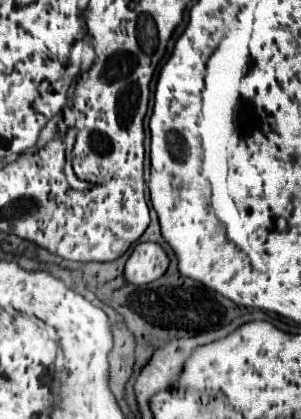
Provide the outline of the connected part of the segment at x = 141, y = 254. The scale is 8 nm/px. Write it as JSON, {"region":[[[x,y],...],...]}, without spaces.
{"region":[[[140,242],[126,262],[124,276],[132,284],[150,284],[168,270],[170,258],[156,242]]]}

